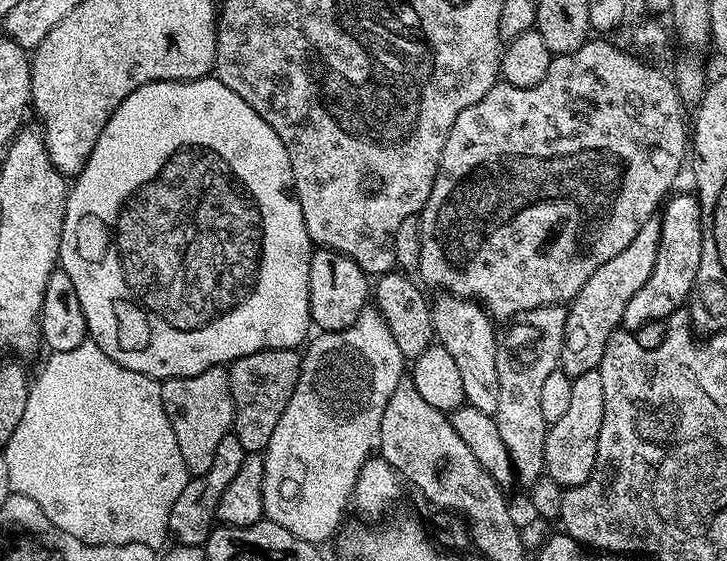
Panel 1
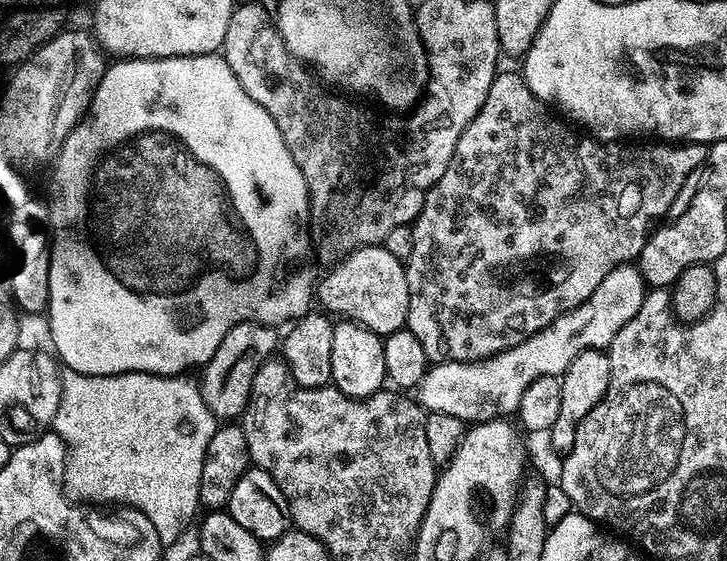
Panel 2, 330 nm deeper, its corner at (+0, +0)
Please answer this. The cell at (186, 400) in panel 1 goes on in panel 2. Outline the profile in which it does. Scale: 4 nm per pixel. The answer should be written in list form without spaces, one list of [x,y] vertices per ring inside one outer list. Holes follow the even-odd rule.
[[[265,324],[234,326],[228,331],[226,338],[222,338],[222,346],[218,346],[218,350],[214,350],[214,358],[210,358],[210,362],[203,365],[204,377],[199,377],[198,380],[199,399],[202,401],[203,407],[217,421],[232,422],[243,417],[258,370],[275,353],[272,352],[275,348],[277,351],[278,336],[276,340],[276,332],[275,327]]]

